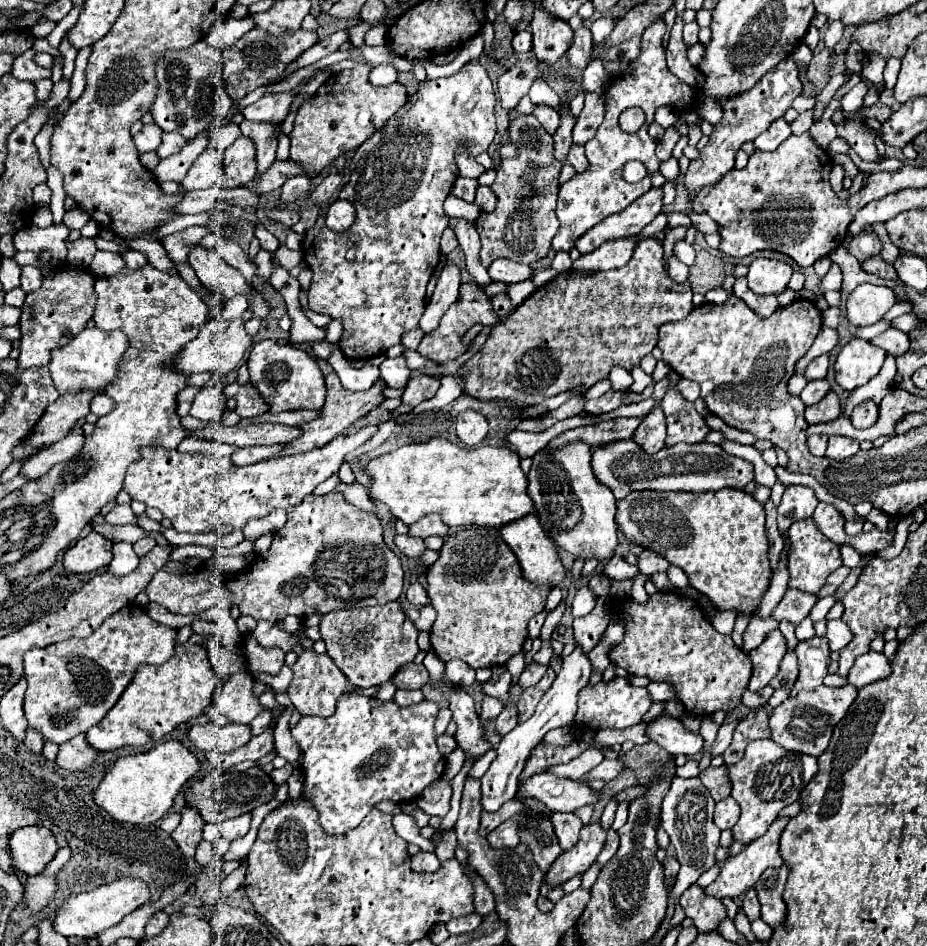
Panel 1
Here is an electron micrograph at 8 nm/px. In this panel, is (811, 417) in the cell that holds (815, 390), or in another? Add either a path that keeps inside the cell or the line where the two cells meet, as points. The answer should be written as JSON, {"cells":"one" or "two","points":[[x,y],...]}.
{"cells":"two","points":[[807,406],[819,403],[831,390]]}

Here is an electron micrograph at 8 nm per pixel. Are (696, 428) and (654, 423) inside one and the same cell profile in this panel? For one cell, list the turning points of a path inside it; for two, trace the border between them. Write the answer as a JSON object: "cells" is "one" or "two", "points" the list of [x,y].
{"cells":"two","points":[[659,405],[662,408],[662,411],[664,412],[665,426],[667,426],[667,437],[665,446]]}

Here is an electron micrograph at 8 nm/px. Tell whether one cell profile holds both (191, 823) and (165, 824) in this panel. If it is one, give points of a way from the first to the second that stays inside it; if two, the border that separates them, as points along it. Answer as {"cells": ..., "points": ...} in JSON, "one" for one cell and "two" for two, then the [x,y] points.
{"cells":"two","points":[[170,834],[180,824],[181,813]]}

